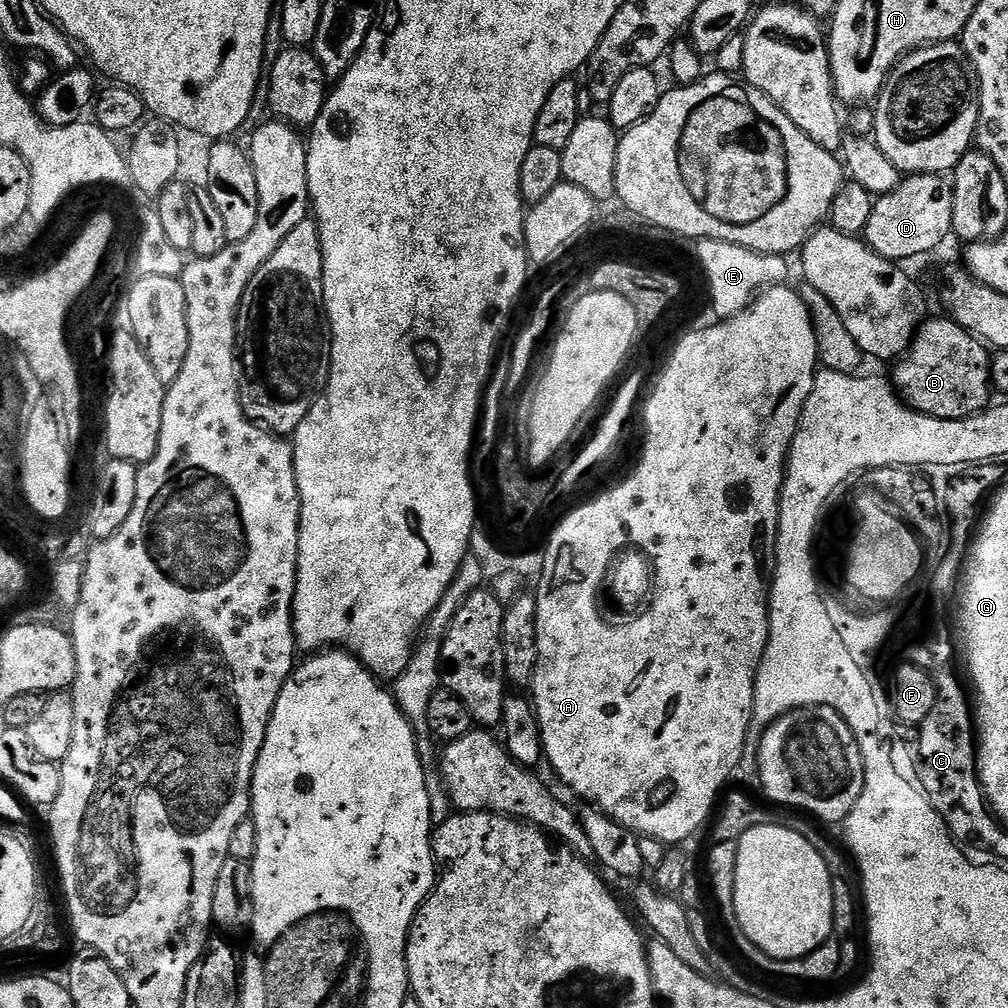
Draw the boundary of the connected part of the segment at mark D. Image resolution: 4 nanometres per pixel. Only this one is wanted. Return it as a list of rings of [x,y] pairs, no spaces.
[[[909,175],[892,192],[879,197],[870,210],[870,222],[862,233],[869,248],[887,260],[900,261],[914,254],[935,253],[952,230],[952,194],[939,175]]]

